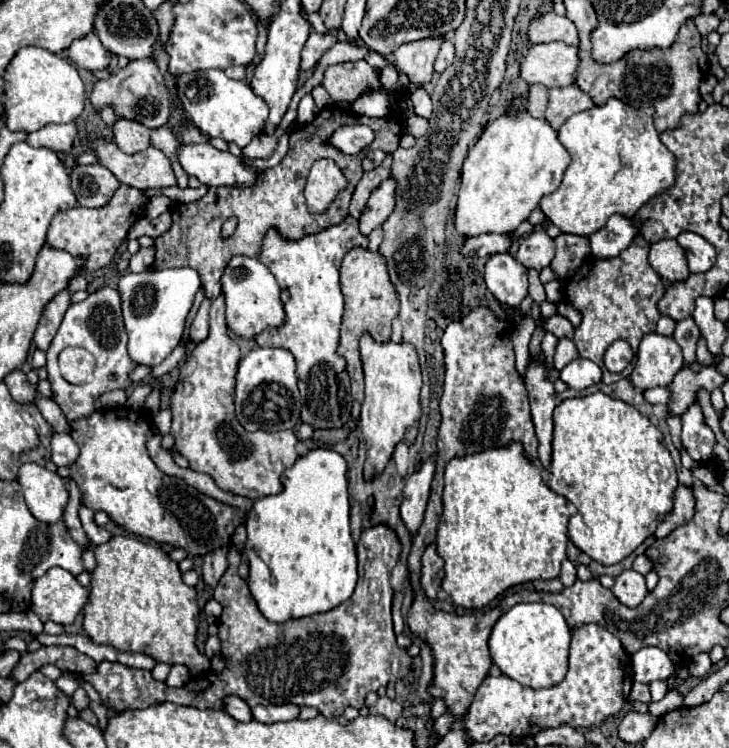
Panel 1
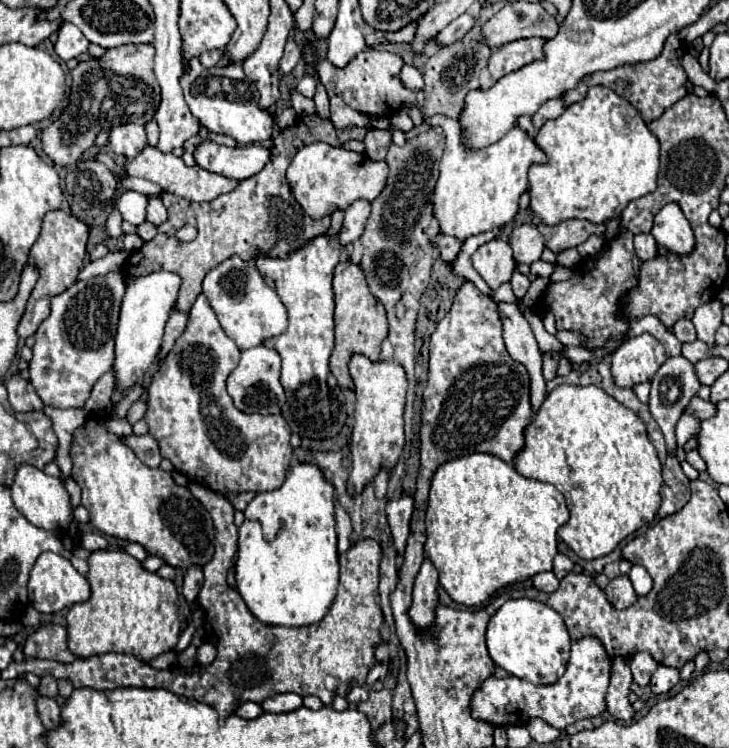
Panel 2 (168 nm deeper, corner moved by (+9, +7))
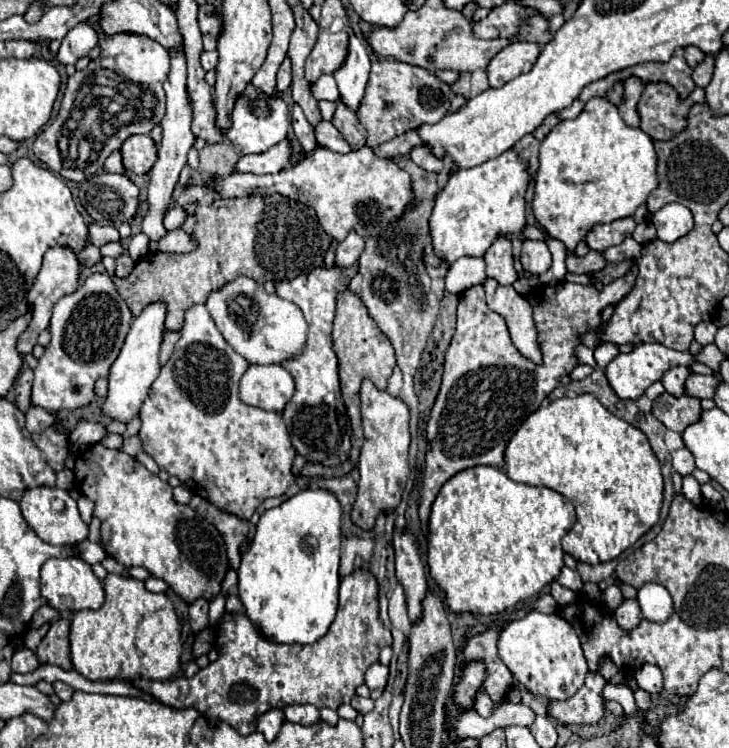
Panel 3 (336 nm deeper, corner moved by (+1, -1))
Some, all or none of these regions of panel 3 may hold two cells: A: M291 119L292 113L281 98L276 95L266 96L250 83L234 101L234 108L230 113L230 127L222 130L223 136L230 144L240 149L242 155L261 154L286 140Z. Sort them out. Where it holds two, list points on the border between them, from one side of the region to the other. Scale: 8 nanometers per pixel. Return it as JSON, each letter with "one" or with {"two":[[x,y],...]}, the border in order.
{"A":"one"}

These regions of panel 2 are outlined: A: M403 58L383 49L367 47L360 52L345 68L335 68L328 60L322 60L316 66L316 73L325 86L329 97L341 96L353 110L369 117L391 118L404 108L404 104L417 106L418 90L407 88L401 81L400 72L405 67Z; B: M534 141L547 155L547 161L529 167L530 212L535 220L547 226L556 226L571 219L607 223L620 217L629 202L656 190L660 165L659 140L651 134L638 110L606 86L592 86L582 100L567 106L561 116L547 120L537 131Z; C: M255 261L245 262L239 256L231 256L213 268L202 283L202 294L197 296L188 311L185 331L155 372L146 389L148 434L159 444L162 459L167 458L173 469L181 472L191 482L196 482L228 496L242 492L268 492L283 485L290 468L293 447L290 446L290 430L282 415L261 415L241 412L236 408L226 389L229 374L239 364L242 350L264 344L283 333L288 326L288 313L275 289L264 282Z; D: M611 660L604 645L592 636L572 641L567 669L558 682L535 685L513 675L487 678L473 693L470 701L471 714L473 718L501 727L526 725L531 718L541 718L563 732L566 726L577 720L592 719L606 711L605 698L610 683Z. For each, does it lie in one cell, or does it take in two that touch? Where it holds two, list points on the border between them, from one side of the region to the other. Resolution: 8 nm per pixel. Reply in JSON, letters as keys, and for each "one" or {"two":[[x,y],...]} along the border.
{"A":"one","B":"one","C":{"two":[[202,292],[214,312],[222,331],[241,350]]},"D":"one"}

